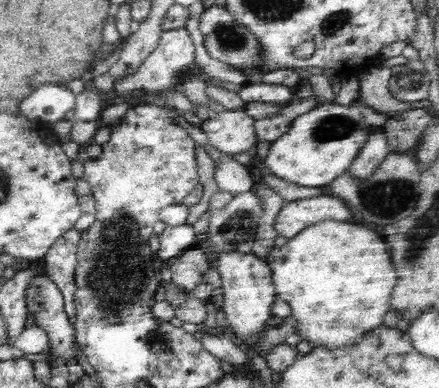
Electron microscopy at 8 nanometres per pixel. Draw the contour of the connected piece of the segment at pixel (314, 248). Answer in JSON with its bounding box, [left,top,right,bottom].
[268,220,397,351]

